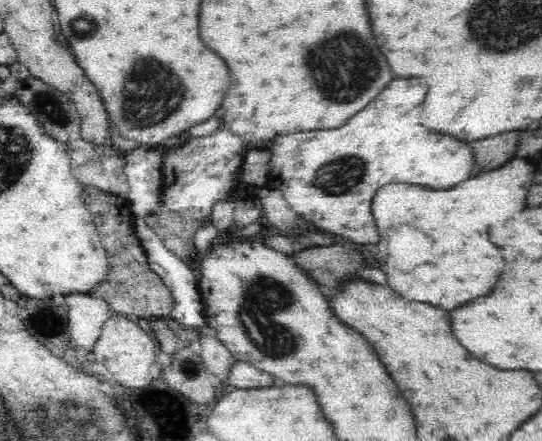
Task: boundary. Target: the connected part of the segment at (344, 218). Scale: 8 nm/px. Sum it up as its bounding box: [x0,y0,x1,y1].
[265,78,475,244]

